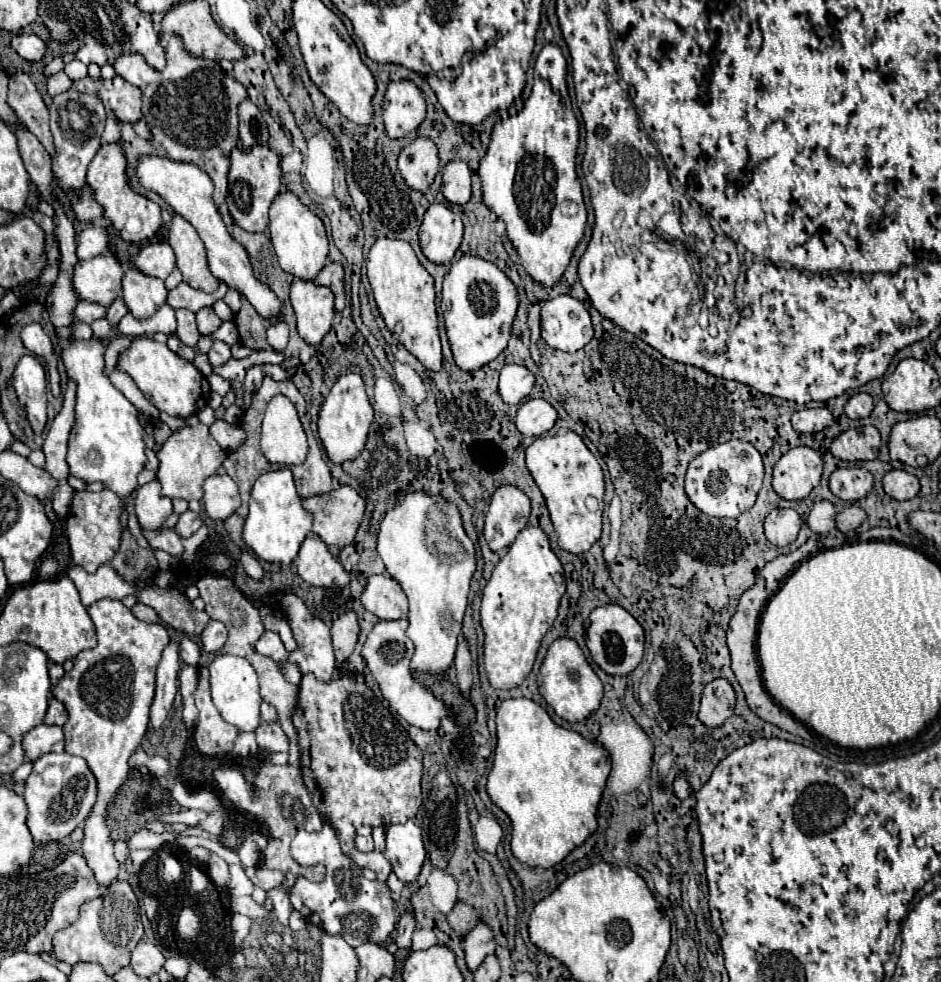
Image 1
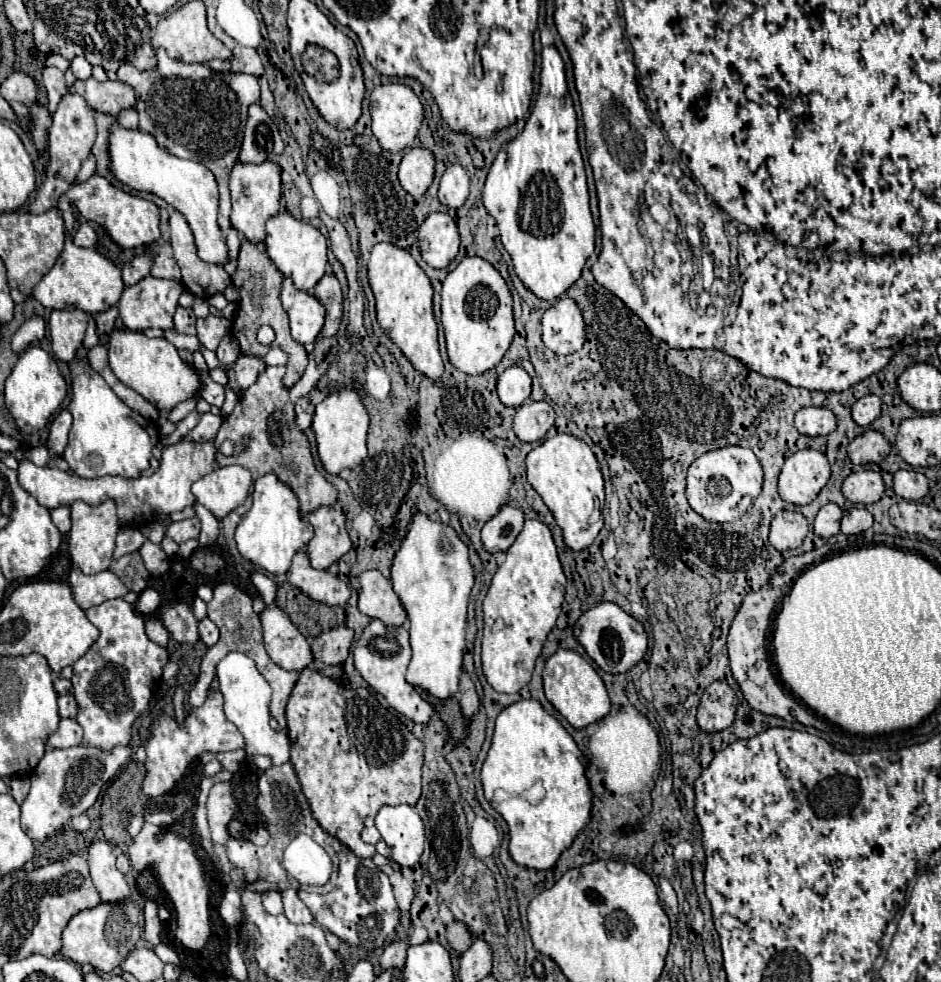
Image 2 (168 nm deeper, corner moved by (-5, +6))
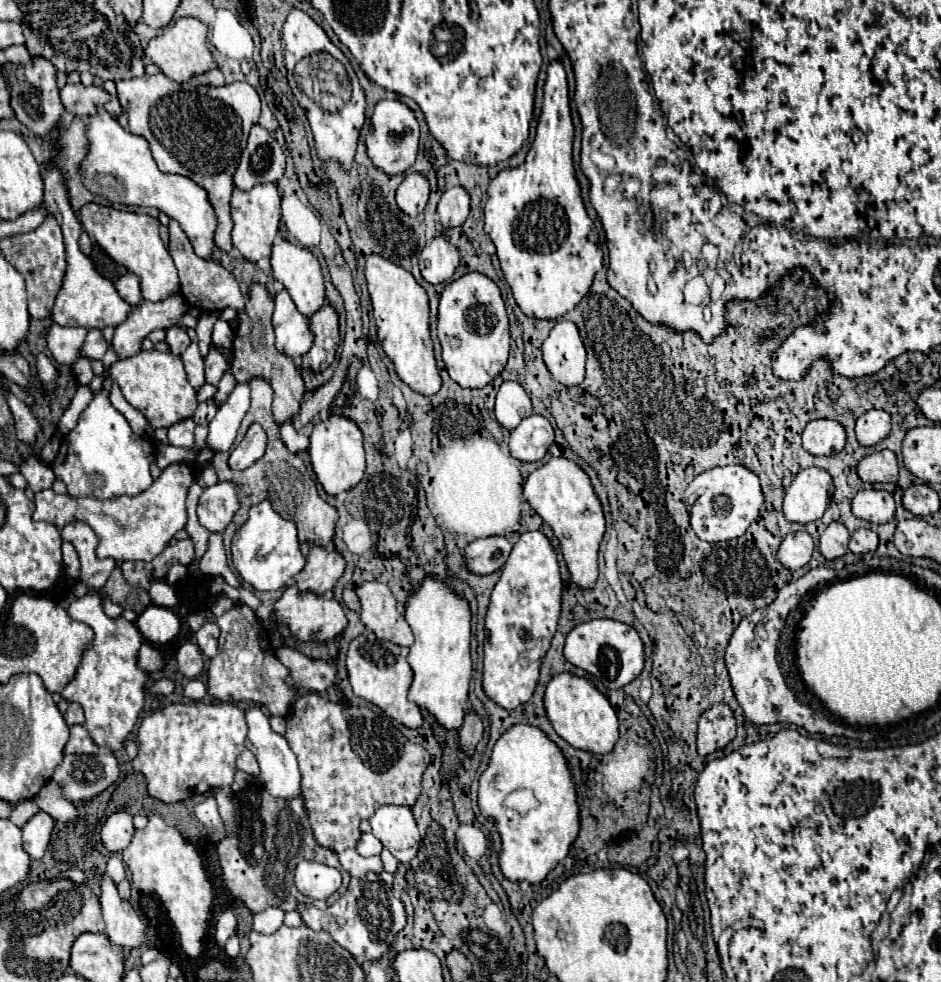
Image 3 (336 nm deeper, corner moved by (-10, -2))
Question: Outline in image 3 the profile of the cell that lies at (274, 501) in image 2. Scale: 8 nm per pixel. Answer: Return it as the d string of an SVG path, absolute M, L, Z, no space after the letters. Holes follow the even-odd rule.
M269 501L249 509L249 519L239 527L231 541L231 561L239 577L257 591L277 591L285 587L303 567L305 557L299 551L295 523L279 517Z

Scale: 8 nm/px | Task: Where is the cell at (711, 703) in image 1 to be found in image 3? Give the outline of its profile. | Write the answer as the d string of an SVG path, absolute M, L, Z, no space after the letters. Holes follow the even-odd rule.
M719 703L707 709L699 719L697 753L701 757L707 757L709 753L723 749L735 737L735 733L737 733L735 717L733 717L733 711L725 703Z

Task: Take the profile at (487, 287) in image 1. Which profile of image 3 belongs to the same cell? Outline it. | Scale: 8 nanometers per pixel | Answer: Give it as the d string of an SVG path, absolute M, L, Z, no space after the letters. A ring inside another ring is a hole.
M467 273L445 285L439 299L437 337L449 377L469 389L481 389L505 367L509 355L509 319L499 287L481 273Z

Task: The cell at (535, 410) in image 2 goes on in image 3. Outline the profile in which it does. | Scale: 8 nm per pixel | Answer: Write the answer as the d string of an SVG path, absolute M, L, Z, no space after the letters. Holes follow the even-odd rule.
M531 415L511 431L509 449L517 461L531 463L545 457L547 449L553 443L553 427L543 415Z

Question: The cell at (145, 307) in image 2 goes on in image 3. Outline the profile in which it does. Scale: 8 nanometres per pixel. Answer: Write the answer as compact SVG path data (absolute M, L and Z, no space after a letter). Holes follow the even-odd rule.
M173 295L163 303L139 303L133 313L115 329L111 349L117 353L117 359L133 357L141 351L143 339L163 327L171 327L181 319L187 305L181 295Z

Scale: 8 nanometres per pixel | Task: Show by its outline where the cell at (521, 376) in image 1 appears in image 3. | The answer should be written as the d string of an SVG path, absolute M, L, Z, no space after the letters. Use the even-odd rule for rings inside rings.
M517 381L503 383L495 399L495 419L505 429L515 429L523 417L531 415L531 399Z

